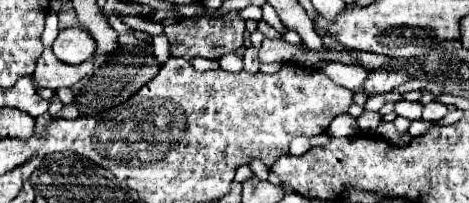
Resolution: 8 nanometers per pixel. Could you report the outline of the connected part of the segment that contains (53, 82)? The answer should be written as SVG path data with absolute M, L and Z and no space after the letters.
M44 48L44 52L40 54L38 62L36 62L36 72L34 78L38 80L38 84L42 88L70 88L72 84L76 84L78 80L82 80L86 74L92 72L94 60L86 60L80 66L70 66L64 62L58 62L58 58L54 56L52 48Z

